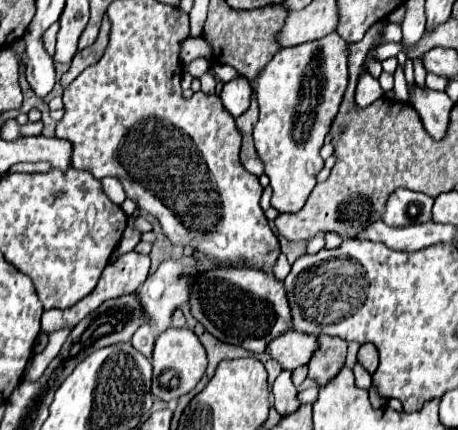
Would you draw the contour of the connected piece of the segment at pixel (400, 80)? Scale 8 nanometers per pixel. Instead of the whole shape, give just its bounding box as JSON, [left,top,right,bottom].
[393,67,409,102]

